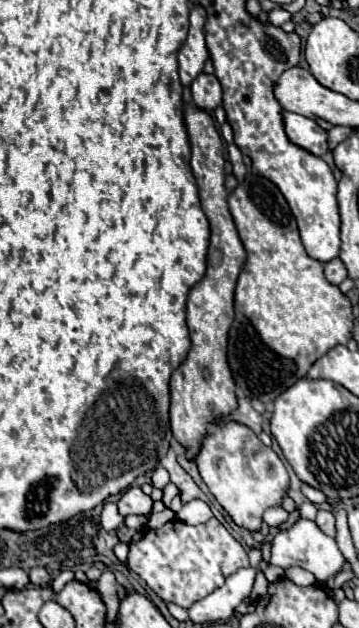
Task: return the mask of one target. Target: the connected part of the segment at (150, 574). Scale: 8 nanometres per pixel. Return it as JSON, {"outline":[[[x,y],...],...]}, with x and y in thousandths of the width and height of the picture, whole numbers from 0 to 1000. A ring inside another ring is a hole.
{"outline":[[[604,825],[554,838],[476,828],[437,844],[415,844],[387,863],[365,863],[354,895],[359,904],[387,914],[443,952],[454,952],[454,959],[482,959],[504,968],[526,968],[538,959],[565,955],[582,943],[616,936],[632,917],[694,901],[688,879]]]}

